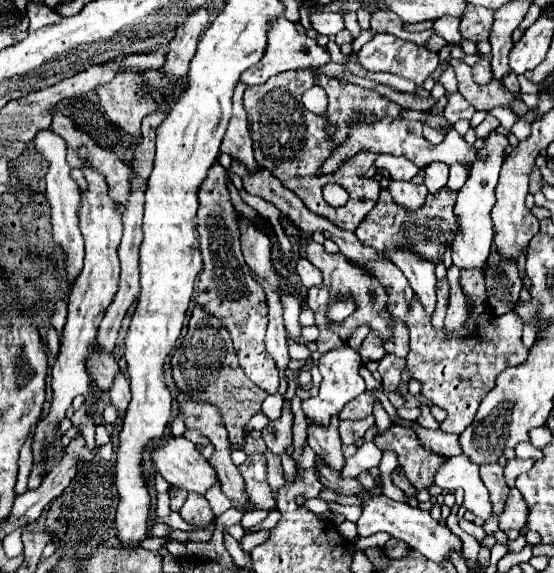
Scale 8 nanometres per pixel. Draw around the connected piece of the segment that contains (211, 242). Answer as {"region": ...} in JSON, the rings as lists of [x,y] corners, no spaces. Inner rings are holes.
{"region":[[[219,161],[209,167],[207,179],[199,187],[199,213],[197,213],[197,231],[203,255],[203,271],[197,285],[195,301],[207,311],[223,319],[225,327],[231,331],[231,339],[237,347],[239,363],[245,375],[257,383],[267,393],[279,391],[279,371],[273,359],[265,351],[265,331],[267,331],[267,295],[263,287],[251,275],[241,249],[237,235],[237,211],[229,201],[225,187],[225,169]]]}

